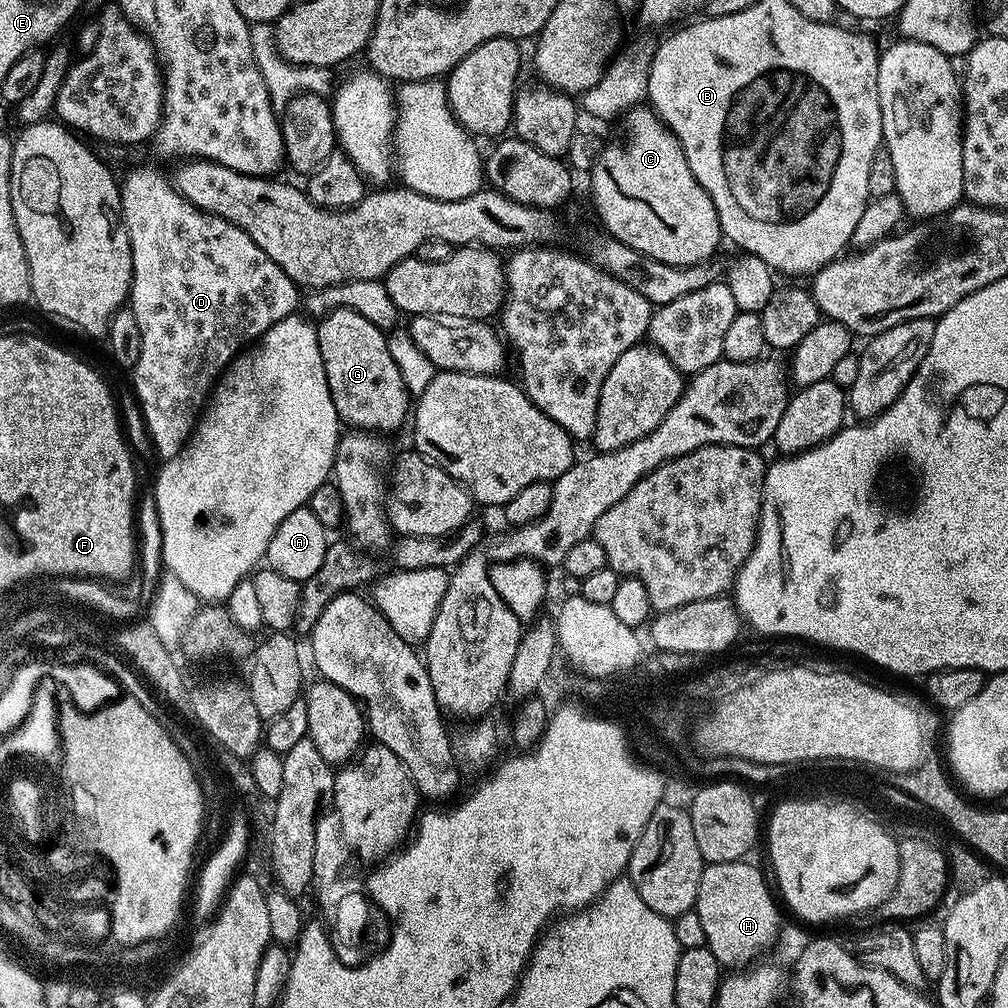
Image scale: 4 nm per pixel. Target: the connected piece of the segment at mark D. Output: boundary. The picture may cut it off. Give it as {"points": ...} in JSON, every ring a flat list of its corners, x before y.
{"points":[[136,168,120,184,120,203,118,211,126,226,126,234,130,238,130,250,132,251,132,290,130,293,130,306,134,310,134,318,138,318,138,330,142,333,142,351,138,354,138,362,130,370,132,376,132,388,136,391,136,400,140,403,140,412,144,415,144,424,148,427,148,436,156,447,161,461,174,458,182,450,182,446,192,435,192,429,196,427,196,421,200,419,200,413,216,383,221,372,240,355,241,351,253,342,260,339,274,322,293,315,297,311,296,303,301,303,302,292,293,280,268,257,266,250,246,234,238,226,226,222,226,218,204,212,198,206,194,206,176,189,175,183,168,180,156,168]]}

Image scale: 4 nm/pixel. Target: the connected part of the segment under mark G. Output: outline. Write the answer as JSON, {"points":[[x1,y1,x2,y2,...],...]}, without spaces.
{"points":[[335,308,332,312,328,313,327,316,323,317,316,324,316,333,318,334,318,350,322,350,322,366,326,366,326,382,330,386,330,398,334,398,334,410,341,418,341,421,349,429,352,430,363,430,366,432,374,432,377,434,389,434,395,428,400,428,404,424,404,419,409,419,410,416,410,393,406,388,405,382,402,380,402,373,398,370,398,365,390,356,390,350,387,349,388,337,378,327,374,326,374,322,370,322,366,318,362,318,362,314,358,314,354,310,349,308]]}

